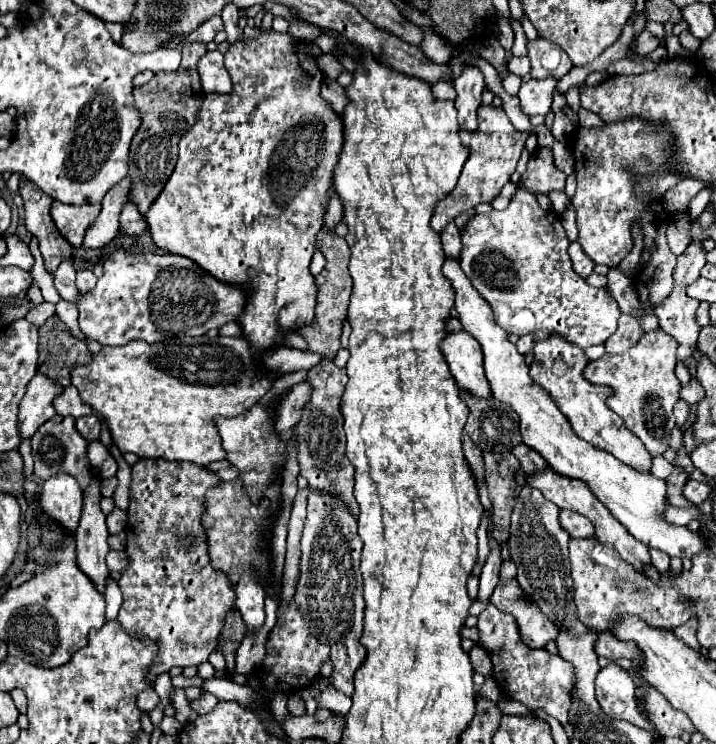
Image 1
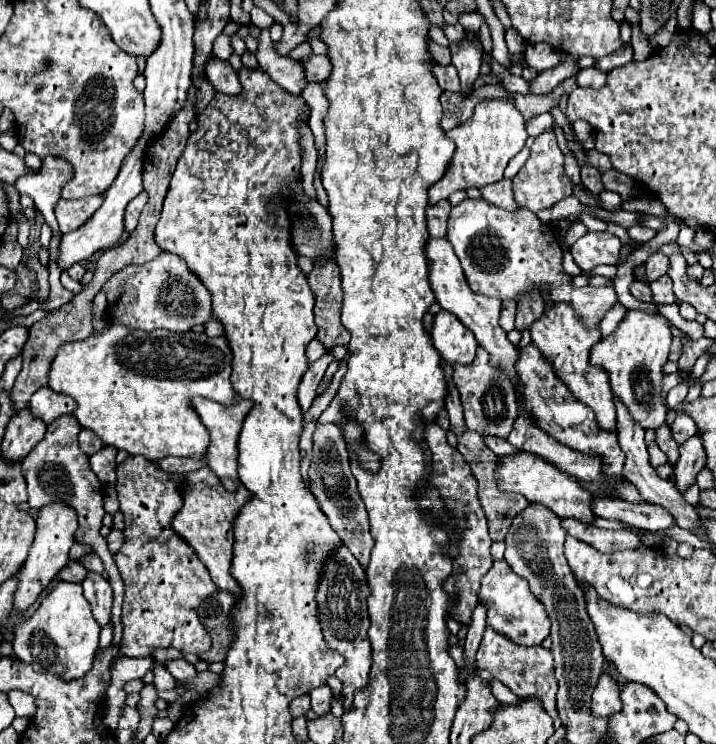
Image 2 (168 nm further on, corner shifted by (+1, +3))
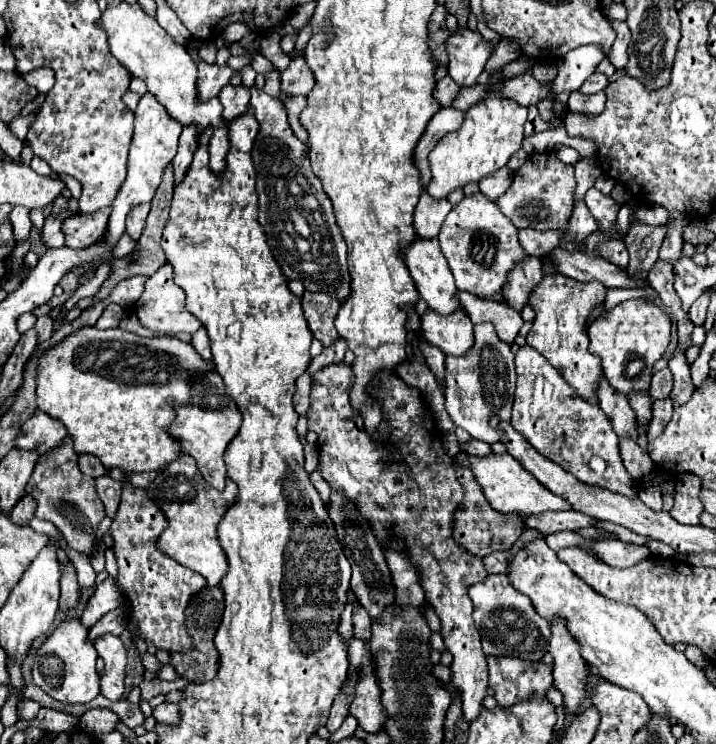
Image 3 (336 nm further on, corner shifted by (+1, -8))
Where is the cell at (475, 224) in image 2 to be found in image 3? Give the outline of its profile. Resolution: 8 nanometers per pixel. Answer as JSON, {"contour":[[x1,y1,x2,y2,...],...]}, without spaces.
{"contour":[[480,191,464,197,456,207,452,207,442,223,438,241,456,279,456,287,480,299,500,293,508,271,526,257,518,241,518,229,498,211,498,205]]}

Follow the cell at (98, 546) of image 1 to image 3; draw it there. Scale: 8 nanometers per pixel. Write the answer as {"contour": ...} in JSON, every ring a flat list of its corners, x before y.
{"contour":[[104,635,94,643,98,657,104,661,104,673,100,675,100,695,110,701,120,701,124,687,124,667,126,667,126,649,120,637]]}

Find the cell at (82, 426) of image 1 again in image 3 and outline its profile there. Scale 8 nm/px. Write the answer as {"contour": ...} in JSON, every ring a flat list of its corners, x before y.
{"contour":[[80,455,78,465,80,465,80,471,82,471,82,473,86,473,86,475,90,475,90,477,94,477,94,479,106,475,106,469,102,467,100,459,94,457,94,455]]}

